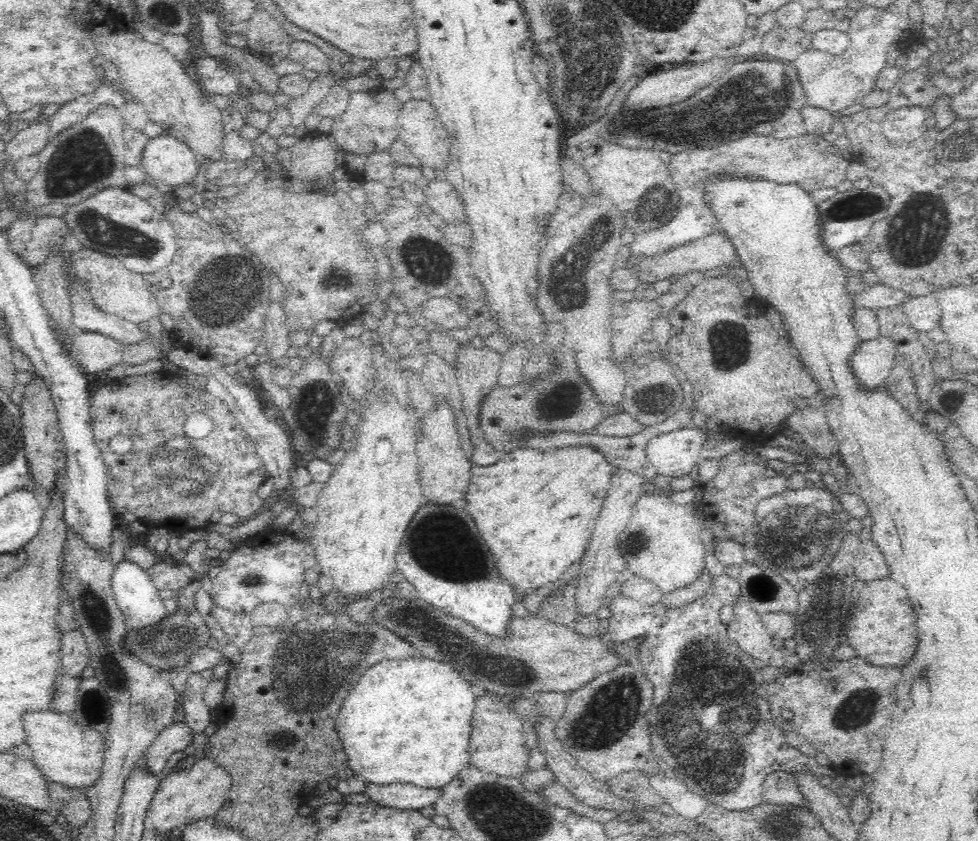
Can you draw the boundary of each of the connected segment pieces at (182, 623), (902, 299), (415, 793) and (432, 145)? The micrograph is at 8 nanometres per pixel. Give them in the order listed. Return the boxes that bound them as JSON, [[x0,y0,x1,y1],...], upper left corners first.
[[122,581,210,674],[851,283,914,310],[364,784,442,812],[397,99,451,171]]

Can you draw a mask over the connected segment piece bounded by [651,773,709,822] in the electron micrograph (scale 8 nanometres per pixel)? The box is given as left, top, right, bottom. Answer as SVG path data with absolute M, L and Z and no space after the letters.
M663 773L651 779L652 789L664 798L665 807L673 815L692 822L708 809L709 801L698 794L690 793L686 784L677 777L666 777Z

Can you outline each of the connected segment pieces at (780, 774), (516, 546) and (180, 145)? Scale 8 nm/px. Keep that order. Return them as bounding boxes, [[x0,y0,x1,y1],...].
[[763,771,808,806],[463,446,616,600],[141,133,200,186]]

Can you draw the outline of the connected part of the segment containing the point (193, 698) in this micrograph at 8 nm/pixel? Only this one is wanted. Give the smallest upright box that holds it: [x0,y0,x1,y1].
[182,673,210,735]

